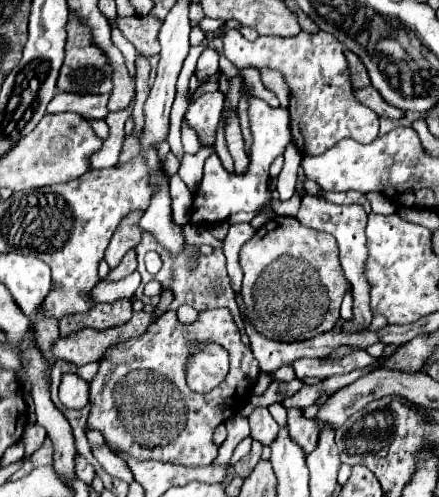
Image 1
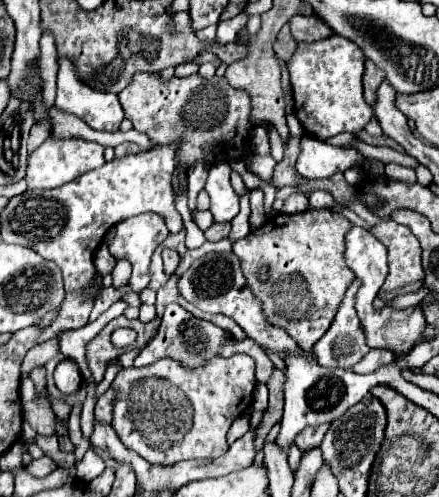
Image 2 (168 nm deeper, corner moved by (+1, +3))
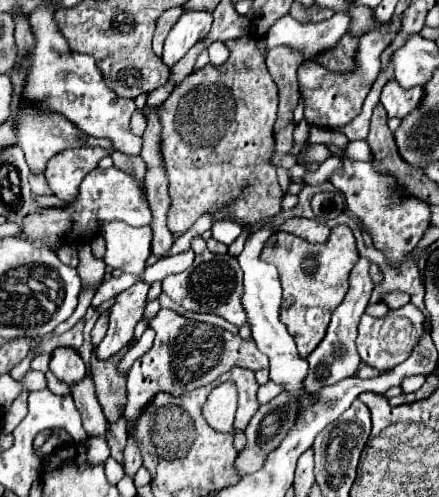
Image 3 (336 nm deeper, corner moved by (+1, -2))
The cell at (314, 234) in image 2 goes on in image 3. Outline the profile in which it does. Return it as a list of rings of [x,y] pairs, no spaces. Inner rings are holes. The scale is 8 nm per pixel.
[[[338,225],[332,229],[330,237],[322,245],[308,243],[296,235],[290,233],[274,233],[270,241],[266,243],[266,249],[262,251],[262,261],[276,265],[284,289],[284,301],[280,309],[282,323],[288,327],[290,335],[296,339],[298,353],[306,359],[322,341],[326,327],[330,323],[330,317],[334,309],[342,303],[348,291],[348,275],[350,269],[354,267],[354,261],[358,261],[358,251],[356,251],[356,241],[352,231],[346,225]],[[314,255],[320,263],[318,271],[314,275],[306,275],[302,271],[302,261],[306,257]]]

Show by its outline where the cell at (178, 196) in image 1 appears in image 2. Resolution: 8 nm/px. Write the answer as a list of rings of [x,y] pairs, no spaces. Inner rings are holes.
[[[144,212],[130,220],[122,220],[116,228],[118,232],[110,244],[110,254],[114,258],[126,258],[132,262],[130,286],[134,292],[140,292],[150,282],[150,256],[156,246],[166,240],[170,230],[164,216],[158,216],[156,212]]]

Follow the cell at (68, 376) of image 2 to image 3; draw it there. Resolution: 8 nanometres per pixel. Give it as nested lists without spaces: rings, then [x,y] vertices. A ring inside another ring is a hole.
[[[56,347],[50,355],[50,371],[64,381],[66,385],[74,385],[74,381],[80,381],[86,377],[86,367],[82,357],[76,349],[70,347]]]

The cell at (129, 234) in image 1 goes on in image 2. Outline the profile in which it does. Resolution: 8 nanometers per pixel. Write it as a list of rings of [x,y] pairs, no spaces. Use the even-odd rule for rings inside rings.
[[[116,260],[116,266],[112,270],[112,278],[114,278],[116,288],[126,284],[126,280],[130,278],[130,262],[128,260]]]

